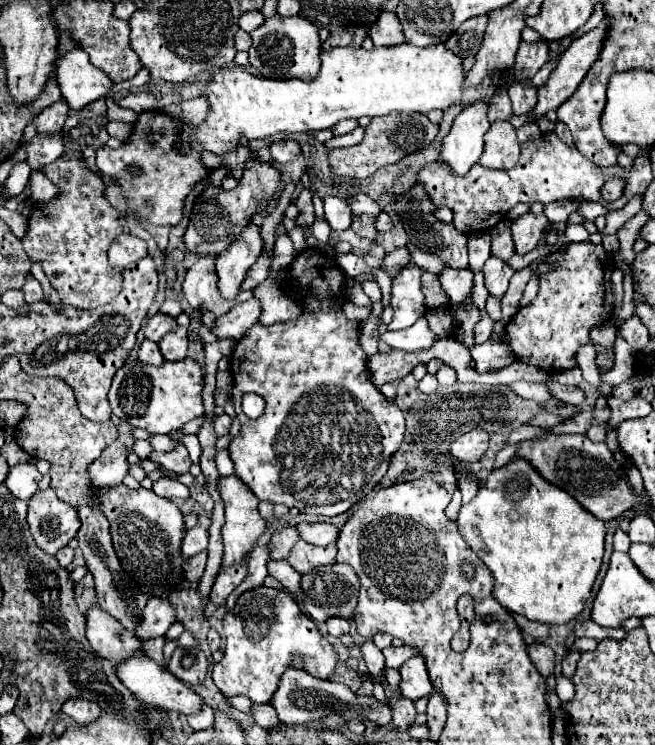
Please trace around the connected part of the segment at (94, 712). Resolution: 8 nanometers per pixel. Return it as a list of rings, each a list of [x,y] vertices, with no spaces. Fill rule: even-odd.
[[[71,697],[67,699],[67,703],[63,705],[63,713],[67,713],[75,723],[79,725],[87,725],[87,723],[93,723],[99,713],[101,713],[101,707],[97,703],[91,703],[87,699],[81,699],[81,697]]]

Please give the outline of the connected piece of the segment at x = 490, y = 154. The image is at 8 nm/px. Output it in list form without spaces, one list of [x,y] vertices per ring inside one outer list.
[[[509,121],[491,123],[479,163],[487,169],[511,169],[519,159],[519,141]]]

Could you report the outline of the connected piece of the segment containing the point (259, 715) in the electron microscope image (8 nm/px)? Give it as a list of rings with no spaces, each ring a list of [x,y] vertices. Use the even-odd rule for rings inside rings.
[[[271,703],[265,705],[255,705],[253,709],[253,719],[263,727],[263,729],[271,729],[277,727],[281,723],[279,715],[275,715],[275,707],[271,707]]]

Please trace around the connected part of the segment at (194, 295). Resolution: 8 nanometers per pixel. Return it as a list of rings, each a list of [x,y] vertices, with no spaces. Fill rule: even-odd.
[[[213,255],[197,259],[197,263],[187,271],[183,281],[183,293],[189,305],[203,313],[203,323],[207,327],[213,327],[215,319],[225,315],[235,305],[233,301],[225,301],[217,291],[217,273]]]

